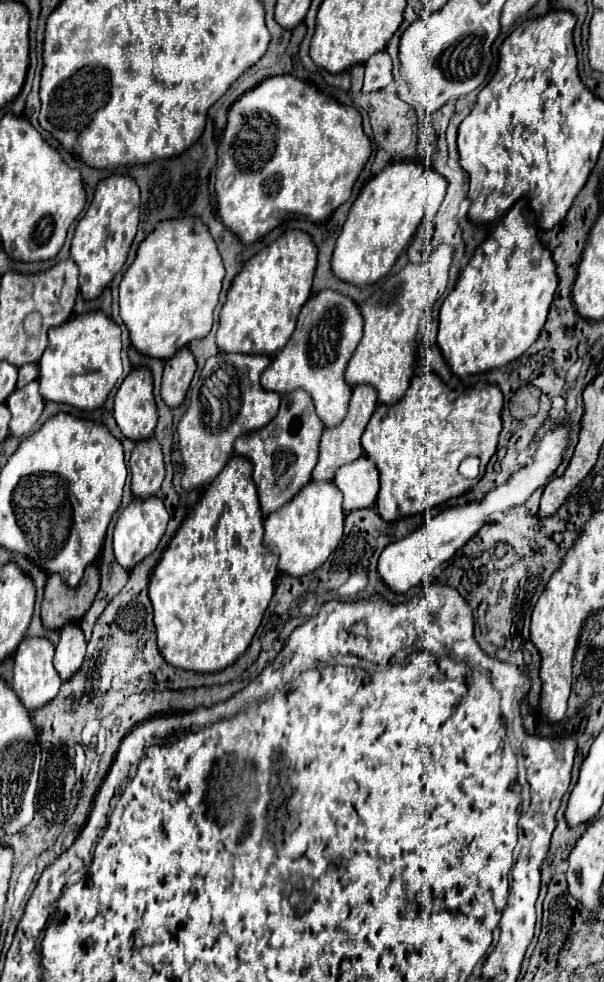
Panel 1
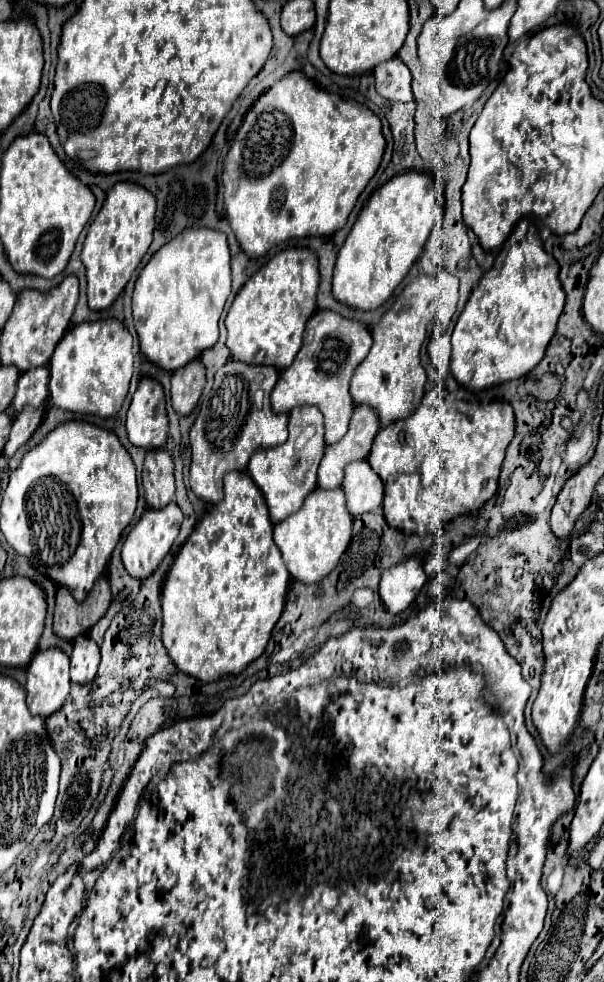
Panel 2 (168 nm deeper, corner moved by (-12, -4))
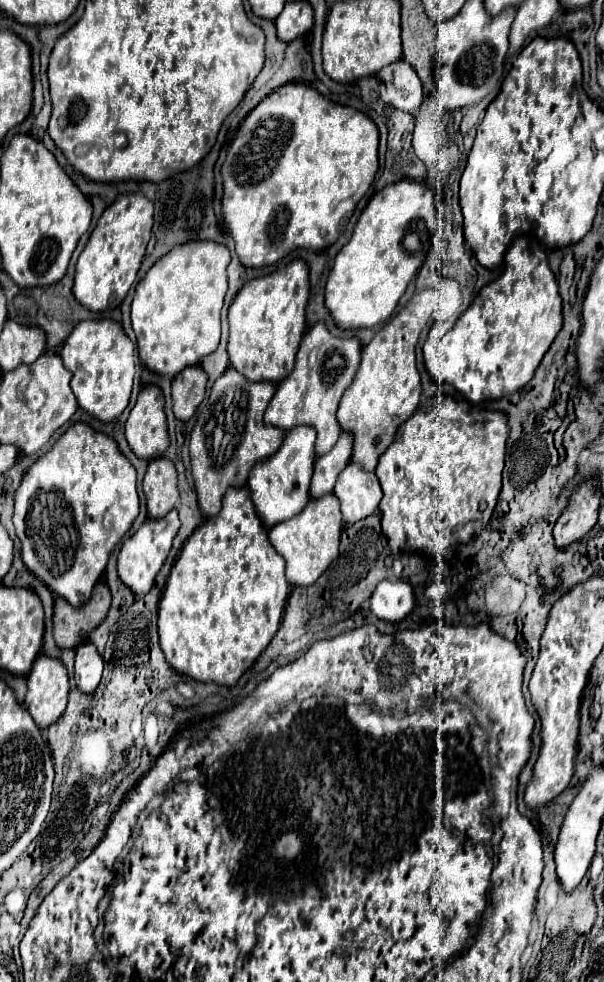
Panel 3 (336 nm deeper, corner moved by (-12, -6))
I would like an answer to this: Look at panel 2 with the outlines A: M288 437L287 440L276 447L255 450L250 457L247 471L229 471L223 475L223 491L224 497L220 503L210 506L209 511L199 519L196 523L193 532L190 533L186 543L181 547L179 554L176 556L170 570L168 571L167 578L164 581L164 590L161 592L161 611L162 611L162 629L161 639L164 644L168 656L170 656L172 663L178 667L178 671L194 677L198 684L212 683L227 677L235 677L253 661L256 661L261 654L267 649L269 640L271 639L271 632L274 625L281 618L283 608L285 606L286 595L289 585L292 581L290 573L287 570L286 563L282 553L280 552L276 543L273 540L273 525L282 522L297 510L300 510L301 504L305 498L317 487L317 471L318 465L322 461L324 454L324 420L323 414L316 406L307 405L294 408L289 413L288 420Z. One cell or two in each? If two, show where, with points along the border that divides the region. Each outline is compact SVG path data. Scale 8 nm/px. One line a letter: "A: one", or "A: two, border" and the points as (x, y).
A: two, border (247, 471), (251, 480), (261, 491), (264, 503), (267, 506), (269, 520), (273, 524)

